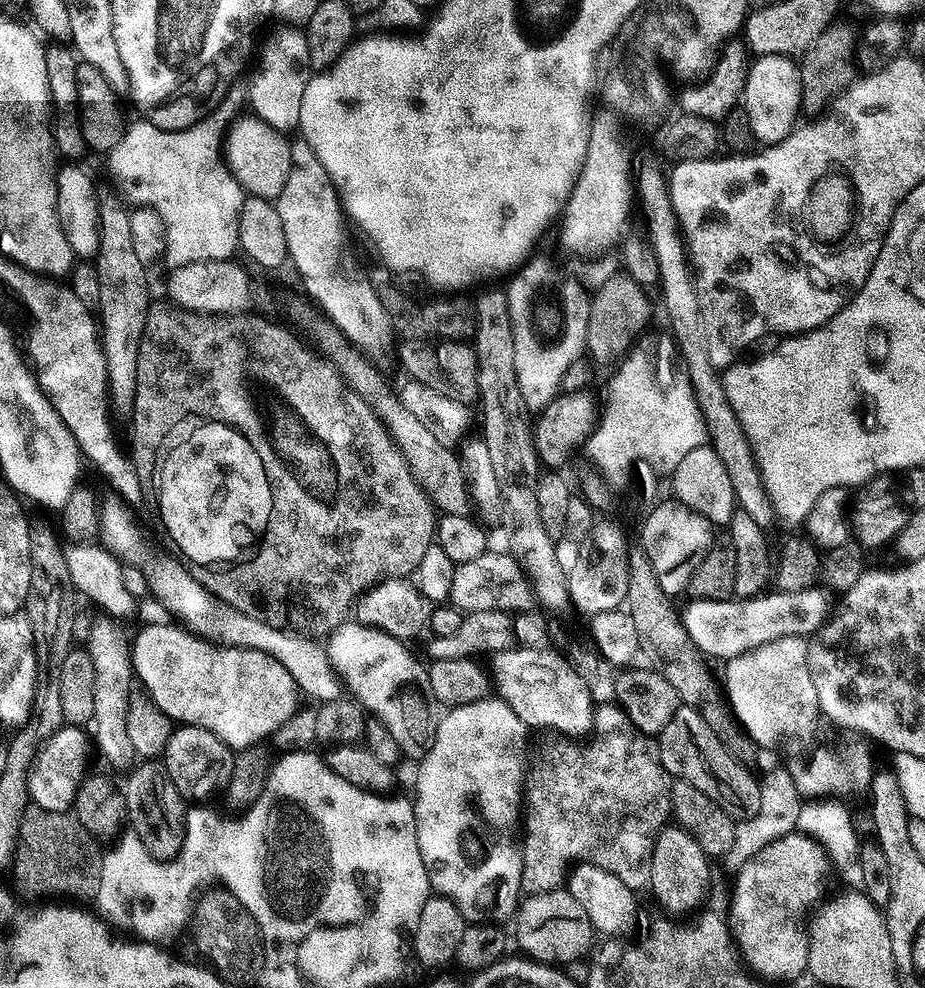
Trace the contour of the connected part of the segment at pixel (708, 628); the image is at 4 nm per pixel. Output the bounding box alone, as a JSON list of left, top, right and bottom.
[682,587,830,662]

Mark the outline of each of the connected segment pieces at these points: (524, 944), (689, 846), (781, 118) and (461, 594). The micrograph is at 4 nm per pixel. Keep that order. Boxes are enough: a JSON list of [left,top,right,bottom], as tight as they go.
[[514,890,594,966],[650,826,712,914],[742,56,800,145],[451,551,534,614]]

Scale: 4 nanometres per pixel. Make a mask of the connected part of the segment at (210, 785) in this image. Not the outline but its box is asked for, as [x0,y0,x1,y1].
[162,724,234,802]

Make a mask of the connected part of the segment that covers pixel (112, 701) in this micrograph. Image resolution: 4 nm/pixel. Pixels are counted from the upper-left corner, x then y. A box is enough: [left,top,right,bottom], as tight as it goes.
[86,622,138,770]

